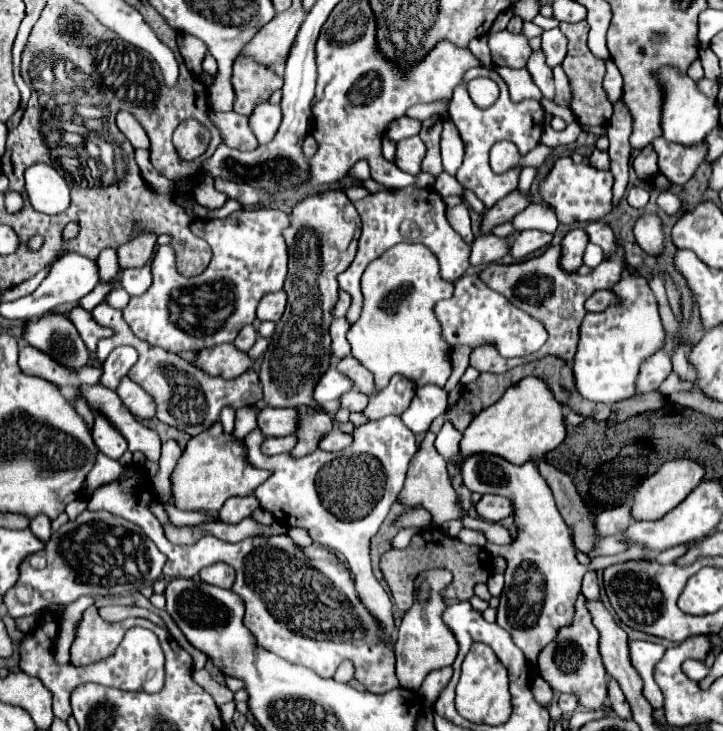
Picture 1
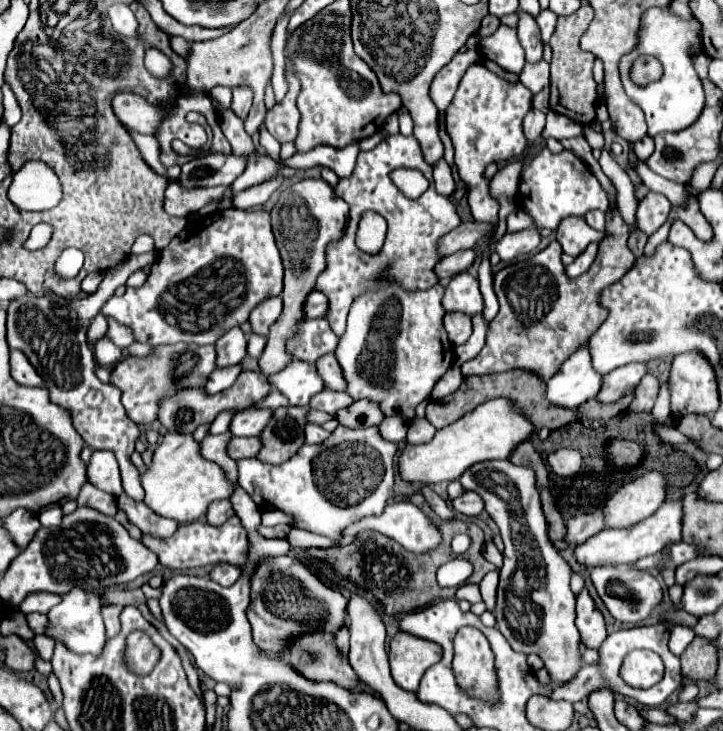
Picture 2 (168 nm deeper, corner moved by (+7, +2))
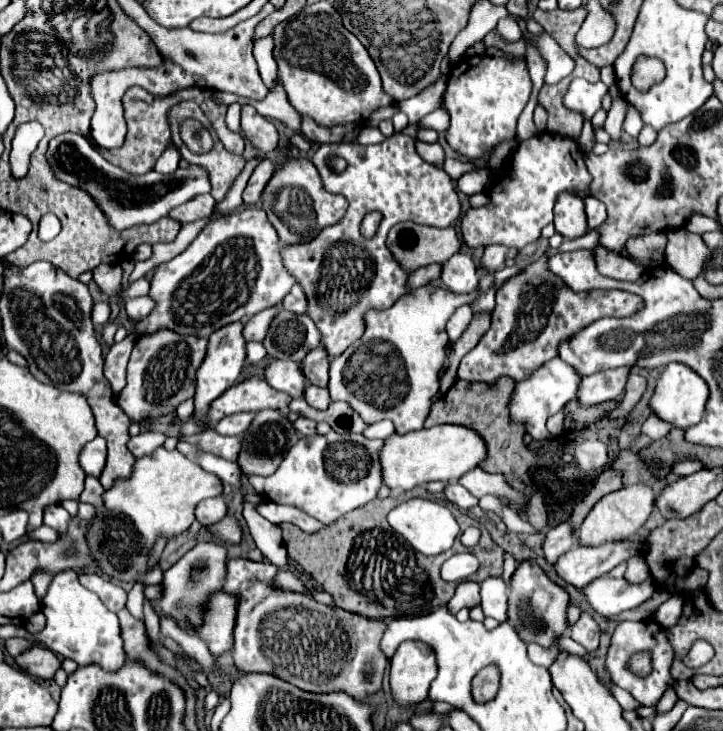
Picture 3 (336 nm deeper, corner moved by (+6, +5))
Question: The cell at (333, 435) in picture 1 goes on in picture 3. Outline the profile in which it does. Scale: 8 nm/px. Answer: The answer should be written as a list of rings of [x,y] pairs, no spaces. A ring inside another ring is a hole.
[[[298,418],[298,420],[294,422],[294,428],[296,428],[302,436],[316,434],[316,422],[314,422],[314,420],[308,420],[308,418]]]

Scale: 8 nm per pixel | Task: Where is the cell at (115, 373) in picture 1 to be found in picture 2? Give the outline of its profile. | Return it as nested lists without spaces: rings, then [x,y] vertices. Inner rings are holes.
[[[99,339],[97,343],[95,343],[95,357],[97,357],[97,363],[101,365],[101,367],[105,367],[105,365],[115,365],[119,359],[123,359],[123,351],[117,347],[117,345],[113,345],[113,343],[109,343],[109,339]]]

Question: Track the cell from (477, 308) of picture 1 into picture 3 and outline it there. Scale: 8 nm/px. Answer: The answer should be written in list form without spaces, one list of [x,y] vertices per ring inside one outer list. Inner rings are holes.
[[[456,252],[442,264],[440,280],[454,294],[468,294],[478,288],[478,270],[466,252]]]

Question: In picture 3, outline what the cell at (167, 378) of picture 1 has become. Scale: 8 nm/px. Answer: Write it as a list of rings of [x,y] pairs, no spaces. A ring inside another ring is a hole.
[[[248,378],[240,384],[234,384],[234,388],[228,388],[222,398],[214,400],[208,412],[208,420],[212,426],[222,420],[224,416],[236,414],[236,412],[258,412],[264,408],[286,412],[290,404],[290,396],[282,392],[274,392],[264,380],[260,378]]]

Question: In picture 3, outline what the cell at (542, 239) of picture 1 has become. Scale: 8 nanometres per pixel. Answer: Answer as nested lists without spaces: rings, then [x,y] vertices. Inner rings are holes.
[[[500,244],[486,246],[484,254],[482,254],[482,270],[488,274],[494,274],[496,270],[500,270],[506,264],[508,258],[516,258],[516,254],[518,254],[518,250],[502,248]]]

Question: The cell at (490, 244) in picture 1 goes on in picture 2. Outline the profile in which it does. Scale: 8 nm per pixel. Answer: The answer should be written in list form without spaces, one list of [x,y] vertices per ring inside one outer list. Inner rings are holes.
[[[463,249],[459,253],[453,253],[449,257],[443,257],[441,263],[437,263],[437,275],[443,279],[443,277],[451,277],[455,273],[467,271],[473,265],[475,257],[477,257],[475,249]]]

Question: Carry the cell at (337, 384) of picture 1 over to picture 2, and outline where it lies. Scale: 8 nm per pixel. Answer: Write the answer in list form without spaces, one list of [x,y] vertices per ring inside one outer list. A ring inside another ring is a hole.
[[[295,359],[289,367],[285,367],[285,371],[271,375],[269,383],[289,399],[289,405],[303,405],[303,407],[309,405],[315,393],[325,389],[323,379],[317,375],[317,367],[301,359]]]

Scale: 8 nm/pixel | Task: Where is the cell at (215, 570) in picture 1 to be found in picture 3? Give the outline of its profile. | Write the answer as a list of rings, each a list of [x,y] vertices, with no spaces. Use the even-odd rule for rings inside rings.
[[[230,558],[228,560],[228,574],[224,582],[224,590],[232,596],[236,596],[236,626],[234,626],[234,646],[232,656],[238,672],[242,674],[272,674],[280,680],[286,680],[288,684],[304,690],[304,692],[346,692],[354,696],[354,700],[364,700],[376,692],[382,690],[382,678],[390,664],[382,652],[378,652],[380,638],[386,630],[386,622],[382,620],[370,620],[366,616],[346,612],[338,606],[324,606],[316,602],[314,598],[276,588],[274,576],[278,574],[278,568],[270,562],[254,562],[246,558]],[[372,664],[374,674],[366,678],[362,674],[364,666]]]

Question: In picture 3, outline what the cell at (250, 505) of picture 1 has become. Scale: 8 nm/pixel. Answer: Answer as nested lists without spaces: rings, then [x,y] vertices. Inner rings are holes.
[[[222,496],[202,500],[202,502],[196,506],[196,520],[198,520],[202,526],[216,524],[216,522],[220,522],[224,516],[226,516],[226,504],[224,504]]]

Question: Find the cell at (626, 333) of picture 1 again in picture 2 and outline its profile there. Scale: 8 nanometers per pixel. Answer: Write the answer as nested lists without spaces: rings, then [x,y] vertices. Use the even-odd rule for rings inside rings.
[[[587,343],[581,345],[547,381],[547,397],[561,407],[579,407],[593,399],[603,387],[603,375],[593,369]]]

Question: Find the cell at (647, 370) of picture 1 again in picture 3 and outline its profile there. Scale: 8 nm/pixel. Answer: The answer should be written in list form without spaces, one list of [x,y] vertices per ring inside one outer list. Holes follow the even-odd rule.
[[[616,368],[586,376],[578,386],[578,402],[582,406],[594,406],[606,400],[616,400],[626,386],[628,368]]]

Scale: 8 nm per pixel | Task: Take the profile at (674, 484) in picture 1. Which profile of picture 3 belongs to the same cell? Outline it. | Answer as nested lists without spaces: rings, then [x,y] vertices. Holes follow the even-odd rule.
[[[634,484],[628,488],[622,488],[618,492],[612,492],[596,502],[596,506],[590,510],[586,520],[582,522],[578,530],[578,544],[580,546],[602,546],[608,542],[620,542],[632,538],[648,520],[654,508],[654,492],[646,484]]]

